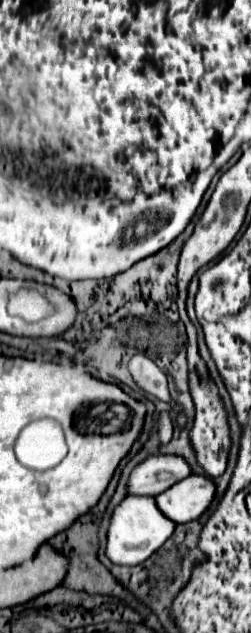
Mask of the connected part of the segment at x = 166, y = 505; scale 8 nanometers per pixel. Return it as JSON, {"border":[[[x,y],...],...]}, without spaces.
{"border":[[[190,475],[156,497],[160,511],[174,523],[198,519],[212,503],[216,485],[206,475]]]}

